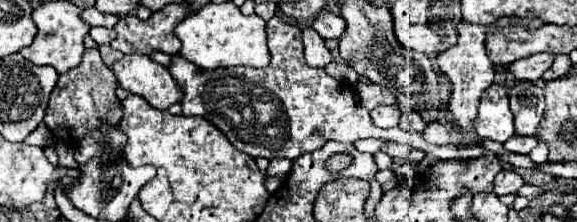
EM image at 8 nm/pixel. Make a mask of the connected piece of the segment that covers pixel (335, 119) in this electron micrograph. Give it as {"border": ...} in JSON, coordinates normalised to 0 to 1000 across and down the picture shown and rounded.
{"border":[[[471,77],[461,104],[463,207],[468,230],[470,275],[464,302],[444,311],[444,329],[433,329],[430,302],[392,302],[392,311],[347,311],[336,284],[315,266],[312,248],[298,257],[295,329],[315,383],[319,437],[315,437],[315,518],[347,518],[360,536],[367,563],[374,563],[406,662],[412,662],[419,689],[433,707],[492,707],[492,716],[513,716],[527,689],[537,689],[544,671],[562,662],[568,635],[589,635],[589,644],[614,644],[620,626],[655,617],[669,635],[690,635],[707,644],[718,662],[735,662],[738,644],[728,626],[728,599],[707,599],[693,572],[679,581],[655,581],[641,545],[641,500],[617,473],[614,419],[607,410],[607,383],[589,383],[582,356],[575,356],[562,311],[541,311],[530,293],[523,257],[523,140],[485,77]]]}

